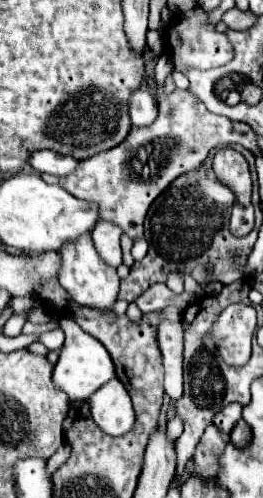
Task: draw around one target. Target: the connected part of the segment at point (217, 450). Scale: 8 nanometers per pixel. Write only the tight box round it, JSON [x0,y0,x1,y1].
[193,425,229,479]

